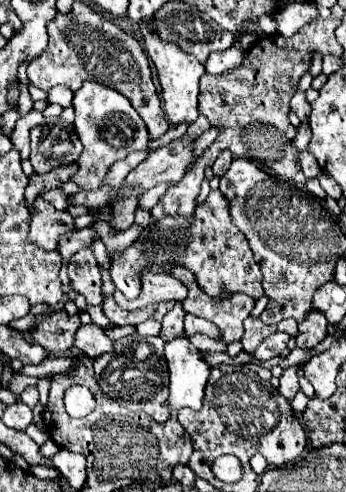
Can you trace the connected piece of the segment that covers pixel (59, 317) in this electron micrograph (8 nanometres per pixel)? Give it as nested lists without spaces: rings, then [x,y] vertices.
[[[65,309],[53,311],[47,317],[43,315],[43,319],[37,323],[31,335],[31,343],[37,341],[47,351],[65,353],[73,347],[73,337],[79,325],[81,325],[79,315],[69,315],[65,313]]]

